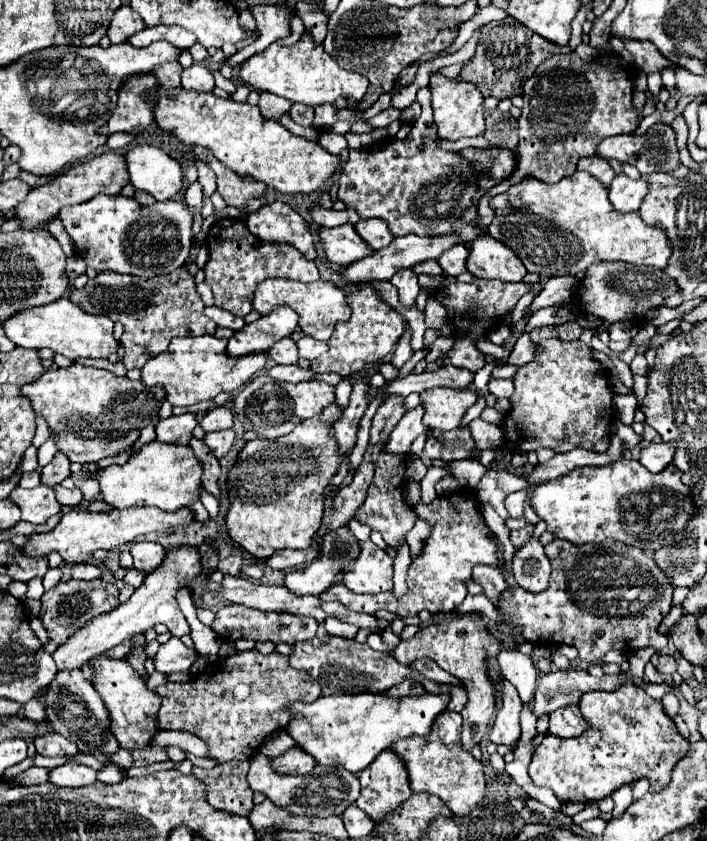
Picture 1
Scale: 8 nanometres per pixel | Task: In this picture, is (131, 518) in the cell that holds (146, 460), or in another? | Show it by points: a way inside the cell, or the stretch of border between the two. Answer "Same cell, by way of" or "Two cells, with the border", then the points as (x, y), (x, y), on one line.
Two cells, with the border (113, 509), (123, 510), (135, 507), (151, 506), (159, 508), (160, 510), (166, 512), (173, 512), (177, 509), (180, 509), (181, 507), (188, 507)

